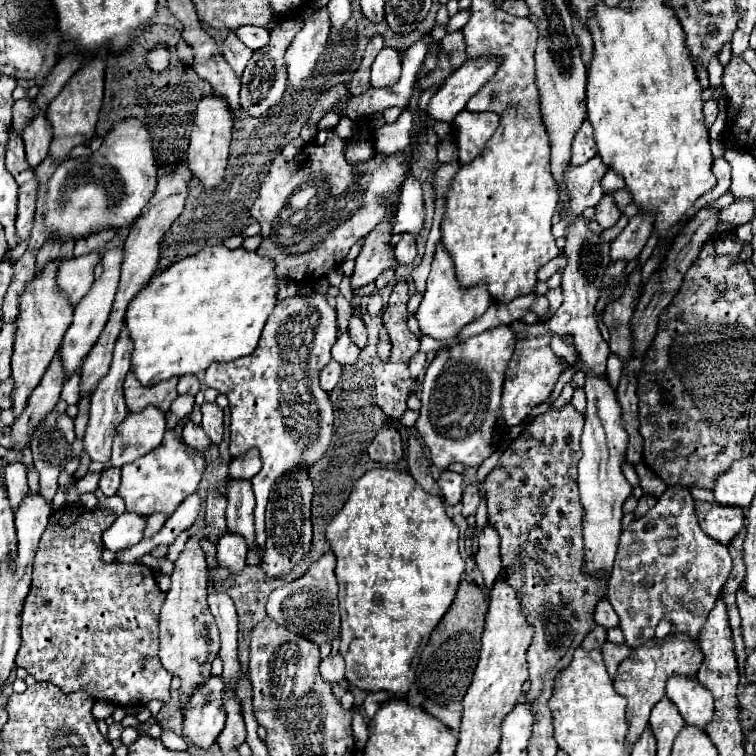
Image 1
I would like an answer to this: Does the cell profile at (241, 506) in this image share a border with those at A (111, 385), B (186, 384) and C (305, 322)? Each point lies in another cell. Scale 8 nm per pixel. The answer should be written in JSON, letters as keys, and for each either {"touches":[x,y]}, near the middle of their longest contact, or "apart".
{"A":"apart","B":"apart","C":{"touches":[253,514]}}

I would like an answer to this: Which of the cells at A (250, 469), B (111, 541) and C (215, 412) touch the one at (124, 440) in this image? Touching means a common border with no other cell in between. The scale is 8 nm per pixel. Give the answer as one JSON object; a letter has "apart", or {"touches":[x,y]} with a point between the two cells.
{"A":"apart","B":"apart","C":"apart"}

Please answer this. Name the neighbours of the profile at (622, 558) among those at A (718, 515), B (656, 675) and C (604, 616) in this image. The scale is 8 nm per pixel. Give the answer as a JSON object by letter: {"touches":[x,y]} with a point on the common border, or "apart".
{"A":{"touches":[703,529]},"B":{"touches":[685,634]},"C":{"touches":[614,611]}}

